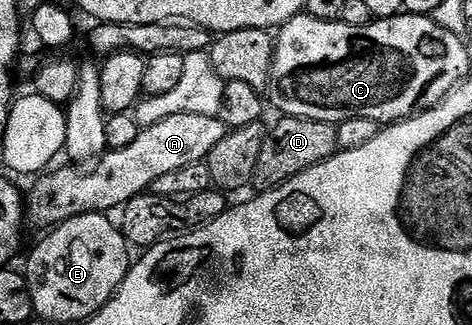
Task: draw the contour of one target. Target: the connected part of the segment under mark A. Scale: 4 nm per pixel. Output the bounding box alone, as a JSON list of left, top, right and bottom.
[26,115,229,231]

